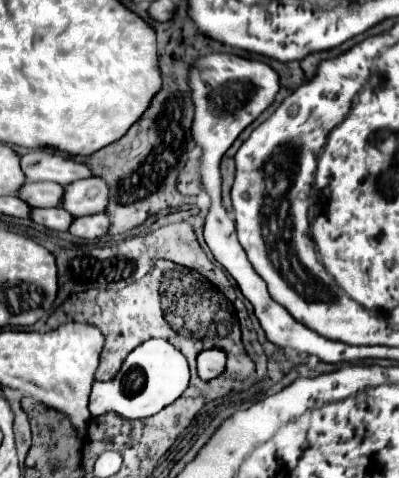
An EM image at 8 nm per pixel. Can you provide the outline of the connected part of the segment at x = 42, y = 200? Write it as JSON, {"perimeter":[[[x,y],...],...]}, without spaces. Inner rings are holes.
{"perimeter":[[[26,182],[22,190],[18,190],[18,198],[22,198],[32,208],[52,208],[60,206],[62,186],[54,182]]]}

